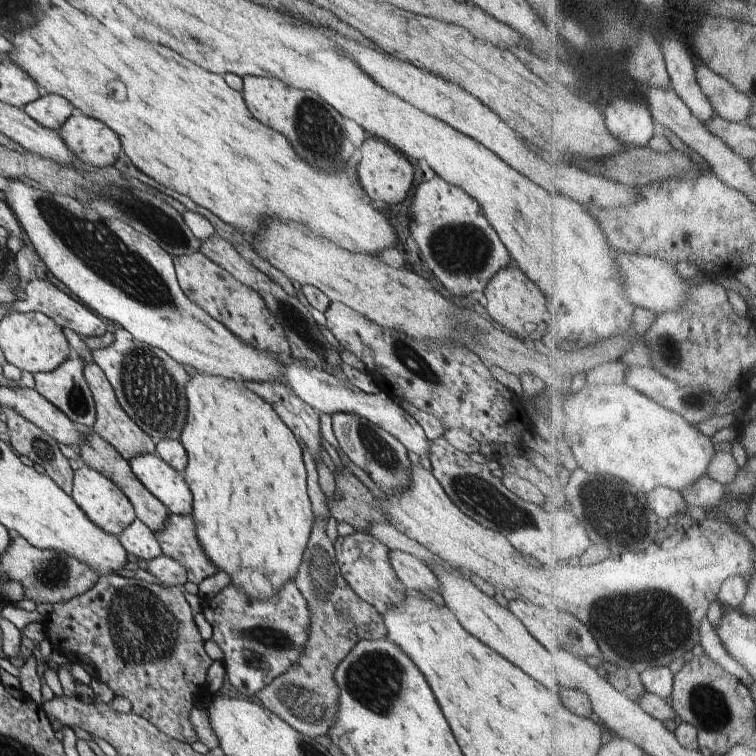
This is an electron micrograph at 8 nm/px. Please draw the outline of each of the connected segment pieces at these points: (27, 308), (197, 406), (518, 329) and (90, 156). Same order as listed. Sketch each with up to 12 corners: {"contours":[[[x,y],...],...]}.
{"contours":[[[31,280],[14,311],[44,313],[82,337],[100,316],[48,280]],[[244,382],[186,385],[207,559],[259,601],[314,514],[295,434]],[[513,263],[484,288],[490,319],[524,341],[548,329],[540,288]],[[81,112],[58,134],[76,158],[113,166],[123,150],[111,128]]]}

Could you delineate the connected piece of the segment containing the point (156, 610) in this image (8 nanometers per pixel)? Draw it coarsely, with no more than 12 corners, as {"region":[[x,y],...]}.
{"region":[[102,575],[55,604],[54,651],[197,741],[213,660],[177,586]]}

